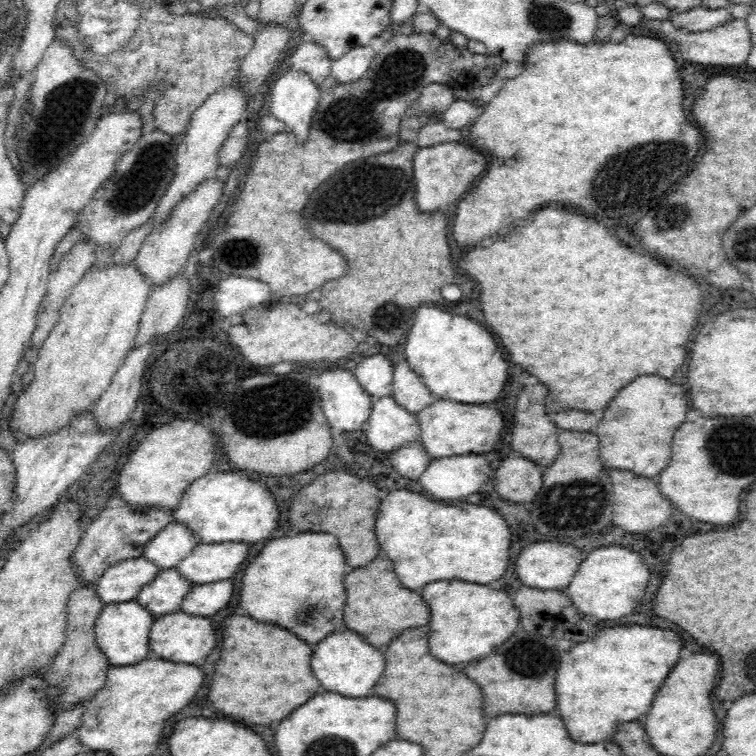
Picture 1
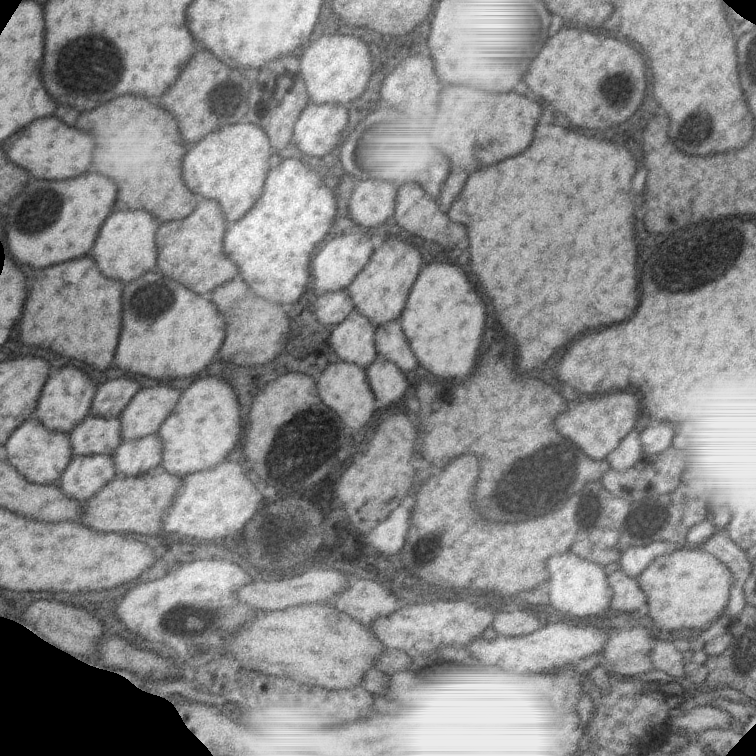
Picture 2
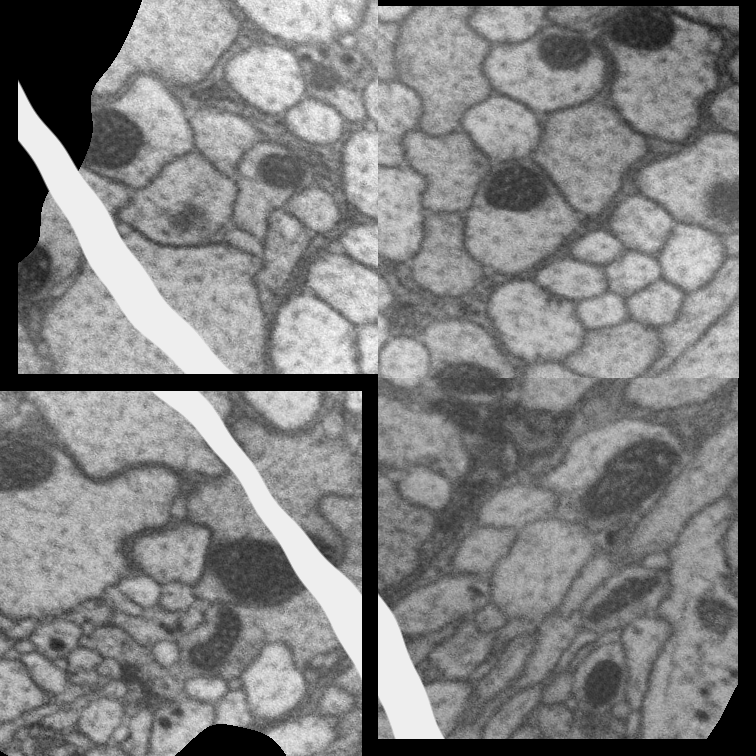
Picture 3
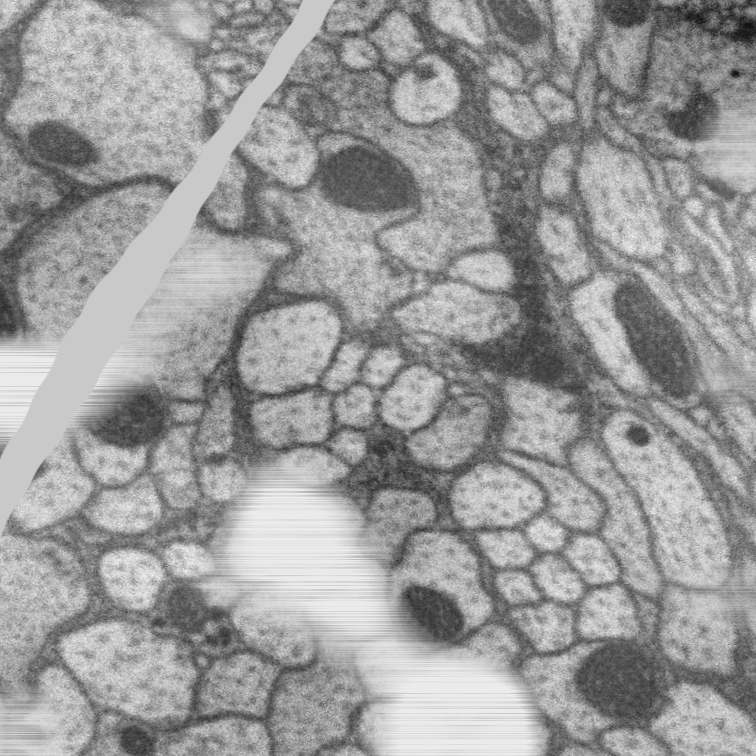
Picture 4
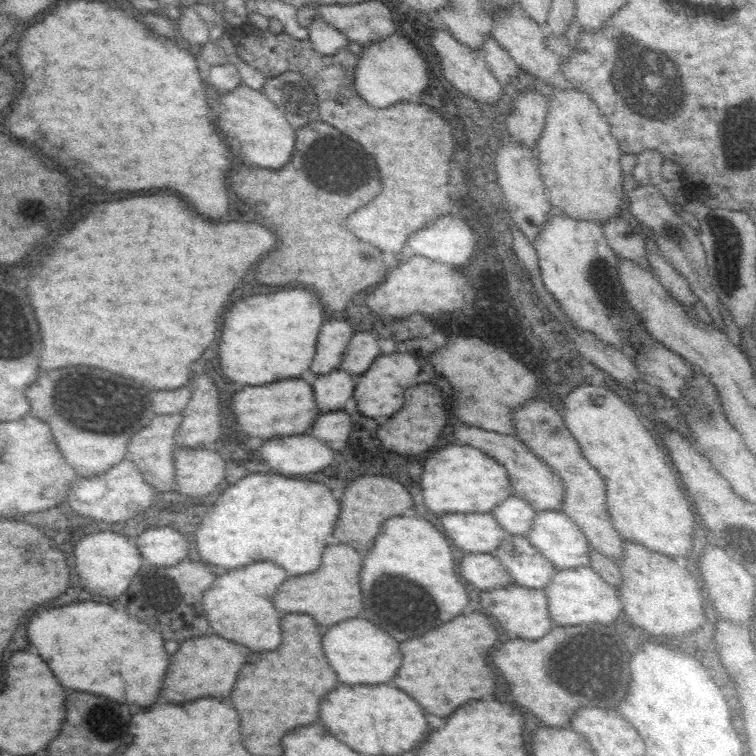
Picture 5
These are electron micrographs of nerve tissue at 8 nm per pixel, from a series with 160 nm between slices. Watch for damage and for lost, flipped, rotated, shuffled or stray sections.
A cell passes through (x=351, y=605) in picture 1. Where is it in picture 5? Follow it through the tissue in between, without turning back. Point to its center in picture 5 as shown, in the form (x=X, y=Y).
(x=333, y=594)

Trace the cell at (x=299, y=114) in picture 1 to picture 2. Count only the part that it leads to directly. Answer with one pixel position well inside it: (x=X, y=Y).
(x=579, y=587)

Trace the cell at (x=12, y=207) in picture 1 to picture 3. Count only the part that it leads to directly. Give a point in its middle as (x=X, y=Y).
(x=644, y=639)

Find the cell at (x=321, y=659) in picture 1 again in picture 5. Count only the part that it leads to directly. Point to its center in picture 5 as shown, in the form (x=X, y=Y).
(x=360, y=653)

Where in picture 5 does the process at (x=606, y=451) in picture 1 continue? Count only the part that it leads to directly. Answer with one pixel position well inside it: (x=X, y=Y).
(x=93, y=415)

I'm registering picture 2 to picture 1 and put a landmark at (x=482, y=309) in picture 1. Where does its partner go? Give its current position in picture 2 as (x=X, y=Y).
(x=492, y=326)

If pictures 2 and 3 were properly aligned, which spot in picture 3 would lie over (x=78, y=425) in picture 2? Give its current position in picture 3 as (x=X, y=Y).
(x=655, y=253)

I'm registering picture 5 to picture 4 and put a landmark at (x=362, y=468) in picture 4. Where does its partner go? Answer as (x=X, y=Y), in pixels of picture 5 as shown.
(x=346, y=459)

